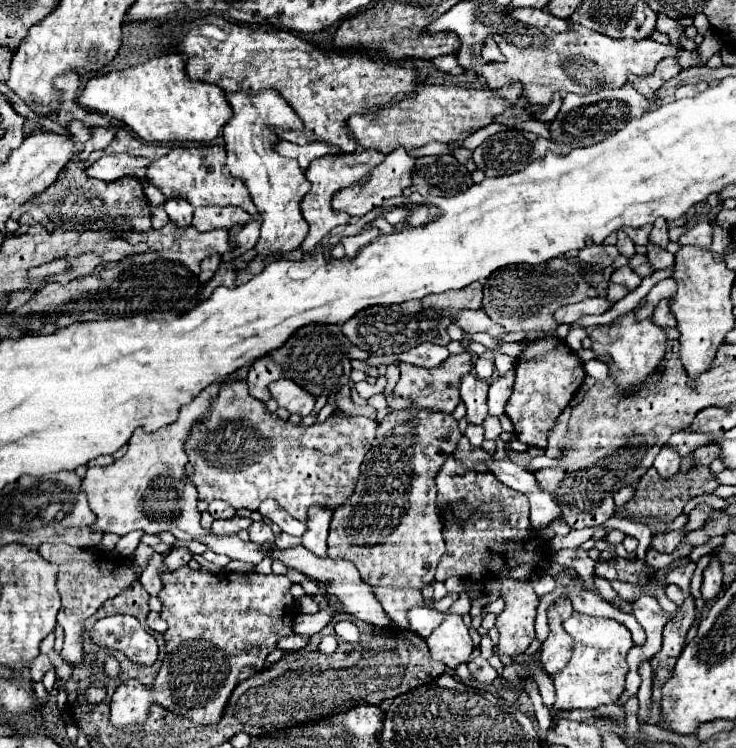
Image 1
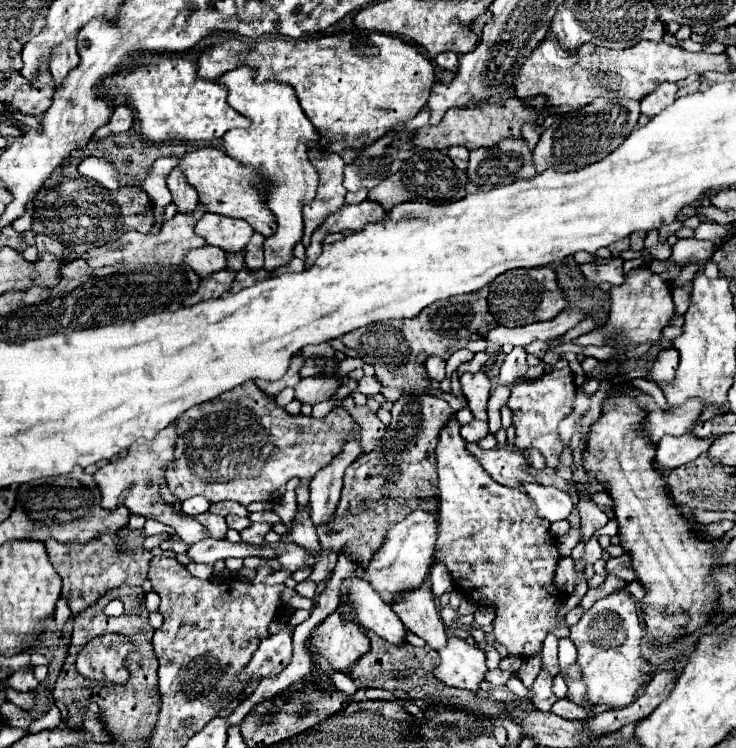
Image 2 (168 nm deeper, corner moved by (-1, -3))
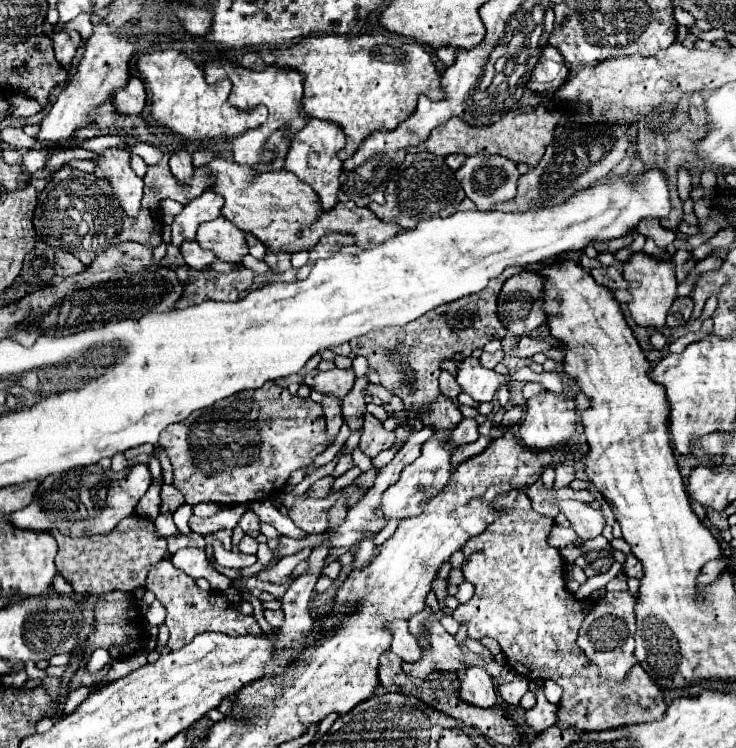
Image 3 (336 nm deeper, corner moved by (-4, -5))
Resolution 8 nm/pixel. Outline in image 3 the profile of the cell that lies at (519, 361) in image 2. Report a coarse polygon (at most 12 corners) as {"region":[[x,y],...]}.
{"region":[[521,336],[519,358],[531,358],[535,352],[547,352],[551,346],[533,336]]}

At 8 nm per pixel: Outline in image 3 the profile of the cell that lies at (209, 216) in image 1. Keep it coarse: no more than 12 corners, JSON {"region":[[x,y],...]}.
{"region":[[223,216],[199,226],[195,242],[223,262],[249,254],[245,234]]}

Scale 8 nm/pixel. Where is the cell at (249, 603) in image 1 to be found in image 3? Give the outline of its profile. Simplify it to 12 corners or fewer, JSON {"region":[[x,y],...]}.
{"region":[[171,560],[145,588],[167,608],[169,648],[204,632],[257,636],[221,592],[201,590]]}

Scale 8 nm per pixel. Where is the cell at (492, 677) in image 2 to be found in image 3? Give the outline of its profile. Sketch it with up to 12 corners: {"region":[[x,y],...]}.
{"region":[[517,676],[513,682],[499,686],[501,698],[519,706],[527,680]]}

